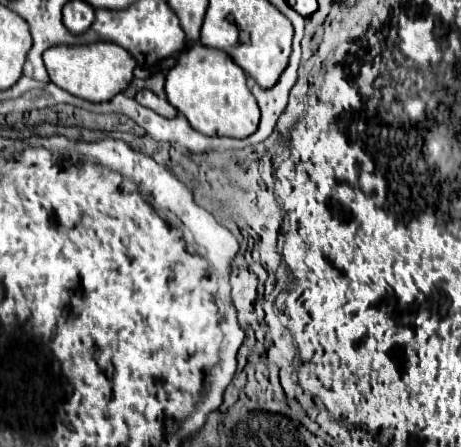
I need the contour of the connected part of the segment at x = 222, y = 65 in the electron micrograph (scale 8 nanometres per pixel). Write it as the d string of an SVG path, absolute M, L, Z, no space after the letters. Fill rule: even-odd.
M195 43L191 49L179 55L177 65L167 73L165 93L169 103L179 113L183 113L191 127L199 129L199 133L243 139L255 133L259 125L259 107L245 81L245 71L235 65L235 61L227 57L227 53ZM205 99L227 99L227 103L223 101L209 105L205 103Z

